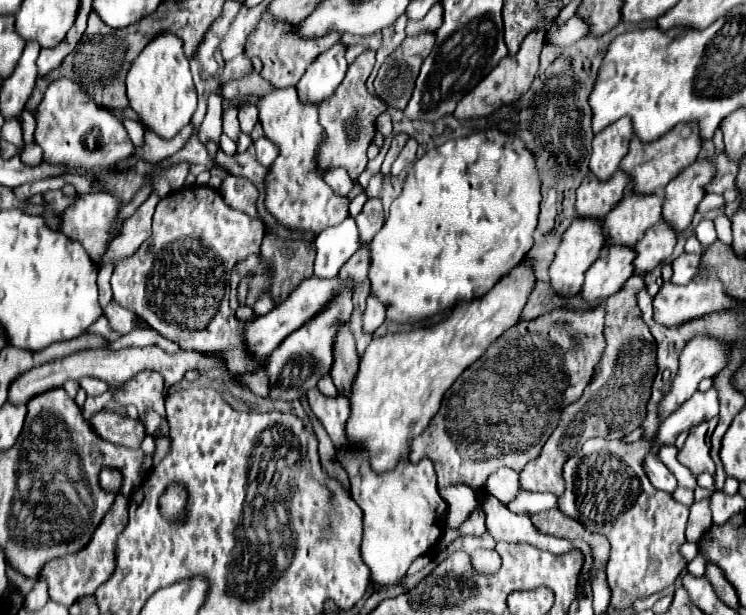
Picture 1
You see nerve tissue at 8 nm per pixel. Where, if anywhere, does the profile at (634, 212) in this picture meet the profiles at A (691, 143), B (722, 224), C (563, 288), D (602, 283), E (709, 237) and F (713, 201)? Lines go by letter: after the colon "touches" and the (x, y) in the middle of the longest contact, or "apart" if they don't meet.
A: touches (645, 193)
B: apart
C: touches (605, 231)
D: touches (621, 244)
E: apart
F: apart

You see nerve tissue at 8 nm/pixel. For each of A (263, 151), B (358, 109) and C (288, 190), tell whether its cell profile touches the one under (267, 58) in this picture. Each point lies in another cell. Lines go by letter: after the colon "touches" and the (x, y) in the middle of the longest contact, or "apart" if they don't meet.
A: apart
B: apart
C: touches (283, 87)

